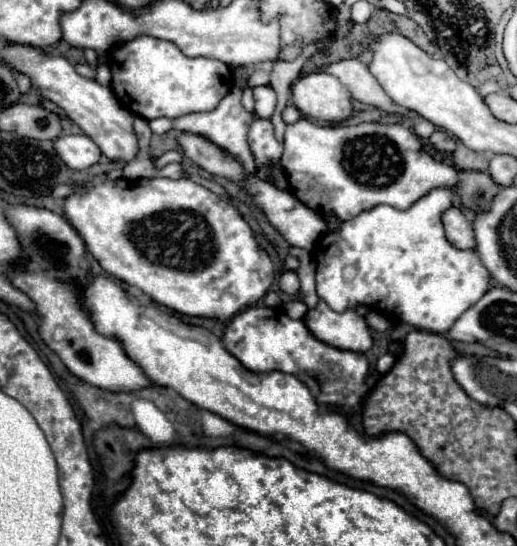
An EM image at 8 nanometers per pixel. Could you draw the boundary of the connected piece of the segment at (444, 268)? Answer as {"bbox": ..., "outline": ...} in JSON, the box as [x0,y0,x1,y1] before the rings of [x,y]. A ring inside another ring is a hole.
{"bbox":[313,188,491,334],"outline":[[[437,188],[417,200],[409,210],[391,206],[375,206],[341,224],[339,232],[327,232],[313,250],[317,262],[317,294],[335,312],[365,304],[371,310],[383,312],[397,322],[411,324],[437,334],[447,332],[459,316],[471,308],[487,290],[491,276],[473,250],[457,250],[445,238],[443,212],[453,206],[453,196],[445,188]]]}

